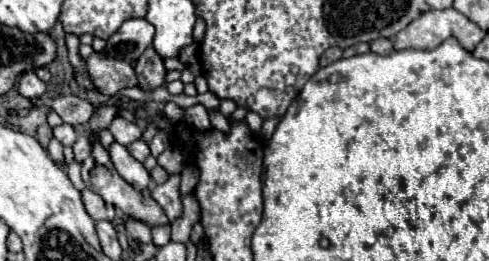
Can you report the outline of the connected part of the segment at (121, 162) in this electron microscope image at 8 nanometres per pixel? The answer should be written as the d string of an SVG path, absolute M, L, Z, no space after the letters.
M115 142L115 144L109 148L109 156L111 156L113 164L115 164L115 170L119 172L119 176L121 176L125 182L129 182L129 184L131 184L133 188L137 188L137 190L149 188L149 184L151 184L149 172L145 170L145 166L143 166L141 162L137 162L137 160L127 152L125 146L121 146L121 144Z

